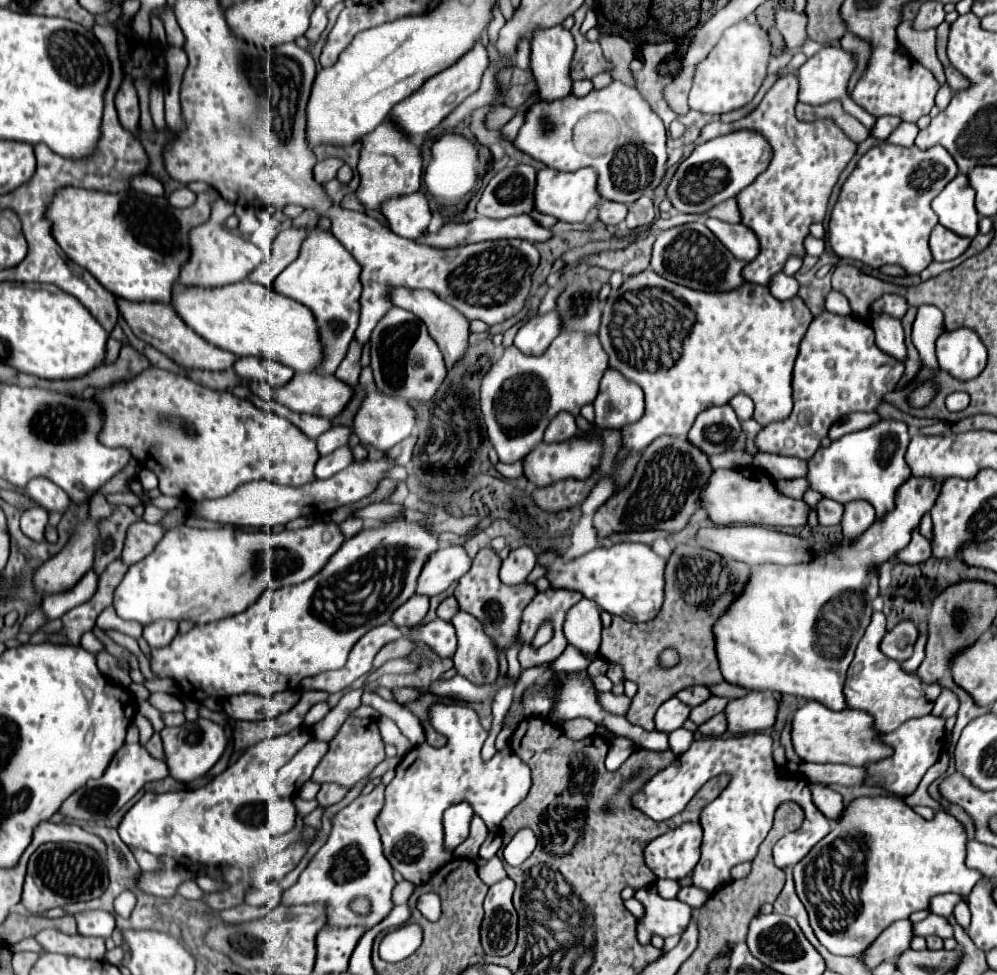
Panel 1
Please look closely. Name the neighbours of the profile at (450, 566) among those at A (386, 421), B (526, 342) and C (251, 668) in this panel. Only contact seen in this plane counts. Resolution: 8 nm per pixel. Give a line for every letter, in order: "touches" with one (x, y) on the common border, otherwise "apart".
A: apart
B: apart
C: touches (422, 569)

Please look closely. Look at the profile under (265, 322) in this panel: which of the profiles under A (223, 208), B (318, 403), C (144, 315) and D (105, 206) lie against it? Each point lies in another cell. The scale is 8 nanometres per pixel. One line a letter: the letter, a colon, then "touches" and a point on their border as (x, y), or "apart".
A: touches (211, 287)
B: touches (306, 373)
C: touches (199, 334)
D: touches (171, 292)

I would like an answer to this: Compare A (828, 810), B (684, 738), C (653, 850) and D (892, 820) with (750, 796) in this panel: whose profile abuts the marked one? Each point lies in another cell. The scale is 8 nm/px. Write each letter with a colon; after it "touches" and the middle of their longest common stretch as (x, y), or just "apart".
A: touches (816, 806)
B: touches (686, 750)
C: touches (700, 848)
D: touches (815, 844)

